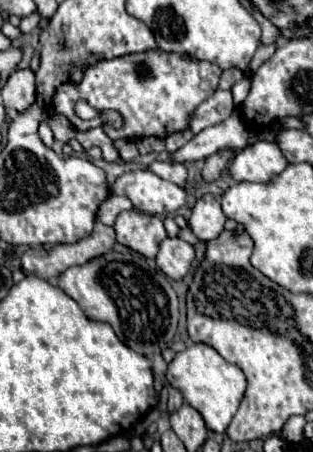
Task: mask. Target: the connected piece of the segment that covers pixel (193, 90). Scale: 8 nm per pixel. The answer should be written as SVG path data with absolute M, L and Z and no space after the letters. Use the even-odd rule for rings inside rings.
M151 49L143 53L131 53L107 61L99 61L83 73L83 81L79 85L63 83L53 97L53 109L59 115L65 115L77 131L87 131L93 127L101 127L113 141L129 139L137 141L143 137L159 137L165 139L171 133L179 133L189 129L189 121L193 111L213 95L219 85L223 69L209 61L199 61L187 53L167 53L161 49ZM85 99L99 113L113 109L121 115L123 125L119 129L107 125L101 115L91 121L81 121L75 115L75 103Z

